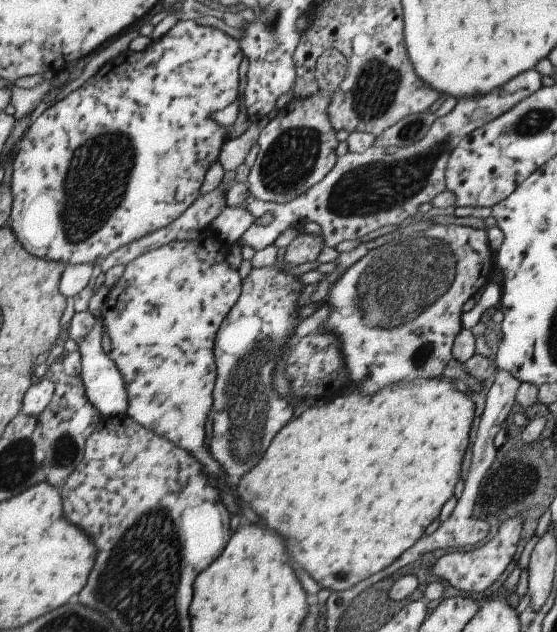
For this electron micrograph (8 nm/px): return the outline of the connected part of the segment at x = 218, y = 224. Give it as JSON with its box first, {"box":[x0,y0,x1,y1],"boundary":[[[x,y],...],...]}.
{"box":[211,206,255,245],"boundary":[[[226,206],[226,209],[212,221],[211,227],[226,243],[233,245],[238,243],[242,235],[246,233],[246,229],[248,229],[255,220],[246,207]]]}

